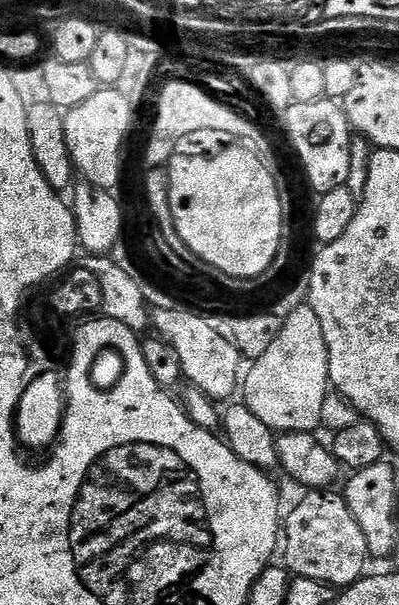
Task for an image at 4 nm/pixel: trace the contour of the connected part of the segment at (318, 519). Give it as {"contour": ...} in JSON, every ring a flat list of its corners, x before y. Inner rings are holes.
{"contour":[[332,492,305,493,303,495,305,498,289,514,287,511,286,521,282,526,282,558,284,554,283,561,293,575,325,582,328,586,347,588,365,577,364,565,370,562,370,555,366,536,362,536,362,528,358,528,358,520,354,520,343,497,339,493,328,493]]}

